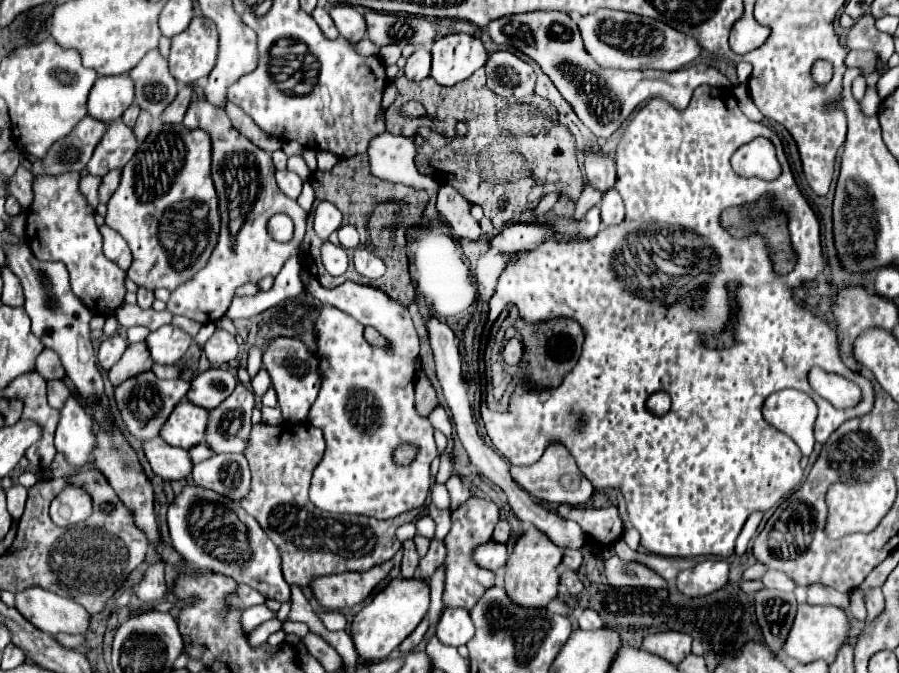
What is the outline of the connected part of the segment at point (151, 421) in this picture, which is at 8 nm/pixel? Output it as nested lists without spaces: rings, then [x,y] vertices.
[[[145,371],[131,379],[125,379],[123,385],[115,387],[115,403],[127,431],[135,439],[145,441],[159,435],[161,425],[167,421],[173,407],[185,397],[187,391],[189,391],[189,381],[185,379],[159,379],[155,377],[153,371]]]

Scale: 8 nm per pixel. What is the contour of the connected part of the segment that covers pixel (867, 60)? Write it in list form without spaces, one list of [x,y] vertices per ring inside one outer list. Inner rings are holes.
[[[851,51],[847,57],[849,67],[861,67],[865,73],[871,73],[877,67],[877,55],[873,51]]]

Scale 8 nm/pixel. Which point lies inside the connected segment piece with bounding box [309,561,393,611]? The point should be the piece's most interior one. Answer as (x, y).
(333, 592)

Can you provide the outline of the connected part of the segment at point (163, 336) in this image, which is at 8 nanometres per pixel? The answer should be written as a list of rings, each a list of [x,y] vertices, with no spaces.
[[[163,325],[157,331],[147,335],[145,345],[151,353],[151,359],[157,365],[173,365],[189,349],[191,337],[187,333],[183,333],[181,329],[175,329],[171,325]]]

